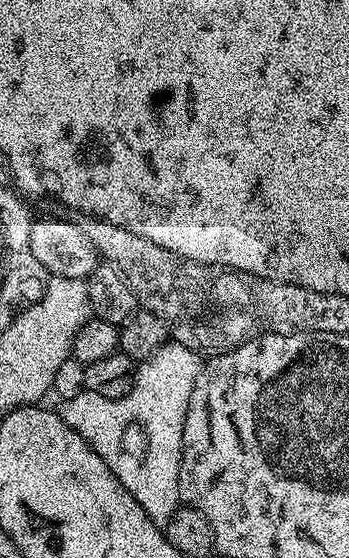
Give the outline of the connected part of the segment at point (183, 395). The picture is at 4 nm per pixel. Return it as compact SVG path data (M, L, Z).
M165 341L149 359L143 360L137 366L136 380L132 382L132 388L121 399L102 397L93 391L83 390L78 393L78 397L63 400L62 406L64 408L59 408L58 411L60 419L66 421L66 425L70 425L70 429L74 429L74 433L78 433L78 437L82 437L86 441L86 445L90 445L90 449L94 449L94 453L98 453L98 457L102 457L102 461L106 461L110 473L114 473L114 477L118 477L118 481L122 481L122 485L128 490L130 497L134 497L134 501L138 501L138 505L142 505L142 509L146 509L150 521L154 521L157 527L161 529L168 526L172 515L175 514L177 508L182 503L180 490L178 489L178 473L180 472L180 462L182 461L182 433L184 432L184 422L186 421L188 406L190 405L190 393L194 393L194 381L198 381L198 373L201 366L202 359L197 352L186 349L186 345L182 345L181 343Z

